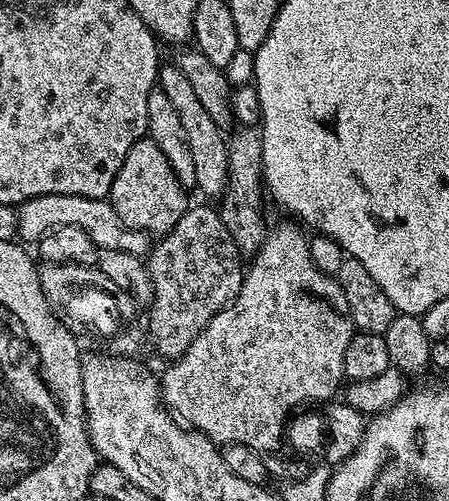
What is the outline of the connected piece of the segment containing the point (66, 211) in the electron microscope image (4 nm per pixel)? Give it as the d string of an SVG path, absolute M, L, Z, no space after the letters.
M49 194L36 196L32 200L21 203L18 211L18 238L26 244L41 242L45 234L60 228L80 228L90 234L90 238L98 245L99 251L115 250L129 254L145 255L151 249L152 238L141 230L128 228L120 216L116 216L116 208L106 198L89 198L88 196L68 196L67 194Z

